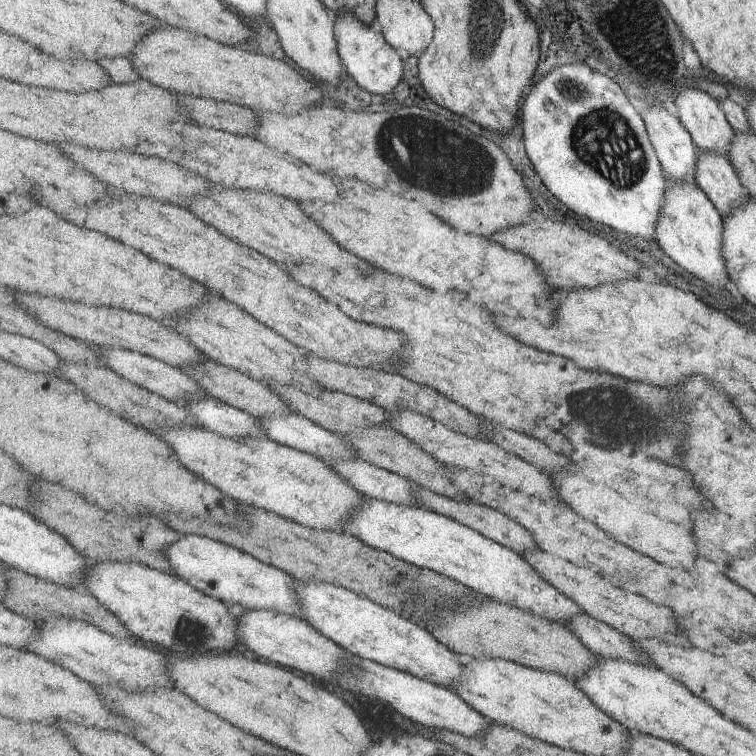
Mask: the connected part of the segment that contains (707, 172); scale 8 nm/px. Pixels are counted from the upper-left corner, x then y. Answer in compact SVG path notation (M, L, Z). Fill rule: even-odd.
M697 149L695 182L714 203L721 216L727 216L735 206L745 202L748 192L739 184L734 167L725 155Z

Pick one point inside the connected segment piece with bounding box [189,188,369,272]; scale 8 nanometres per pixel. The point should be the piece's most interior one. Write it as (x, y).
(274, 225)

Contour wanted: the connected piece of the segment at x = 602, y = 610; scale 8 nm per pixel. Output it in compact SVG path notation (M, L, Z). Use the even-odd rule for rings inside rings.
M541 548L533 550L524 557L549 584L553 584L555 588L559 589L559 592L575 600L589 614L589 617L593 616L597 620L603 620L611 624L613 628L629 634L631 638L639 638L639 640L641 638L659 638L669 632L679 632L675 616L671 612L663 612L663 608L655 606L653 602L649 602L643 596L633 596L633 593L621 590L617 584L611 584L609 580L605 580L604 576L590 568L580 567Z

